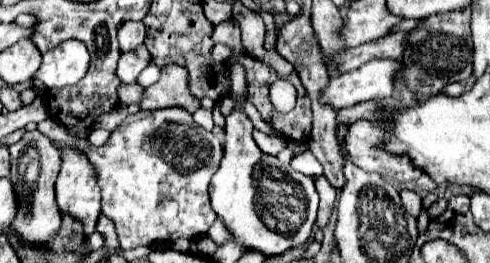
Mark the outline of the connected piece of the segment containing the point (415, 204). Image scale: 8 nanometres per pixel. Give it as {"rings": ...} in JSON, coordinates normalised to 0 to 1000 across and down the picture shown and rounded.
{"rings":[[[818,726],[818,757],[822,757],[822,779],[827,779],[831,810],[843,817],[843,825],[855,825],[855,810],[863,795],[859,749],[847,726]]]}

